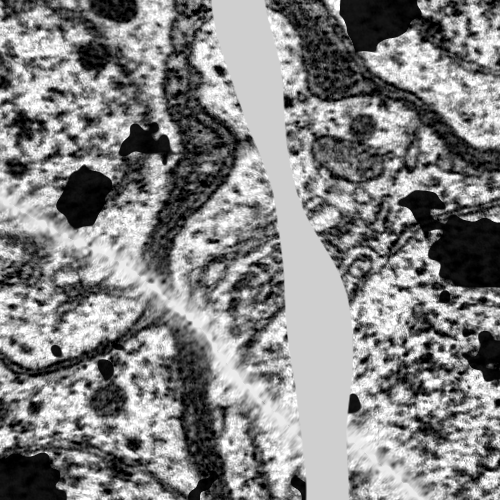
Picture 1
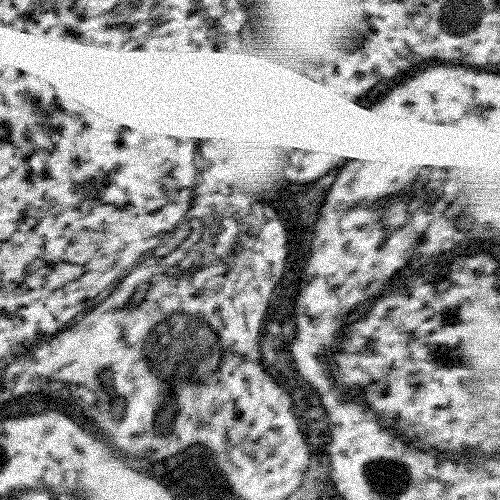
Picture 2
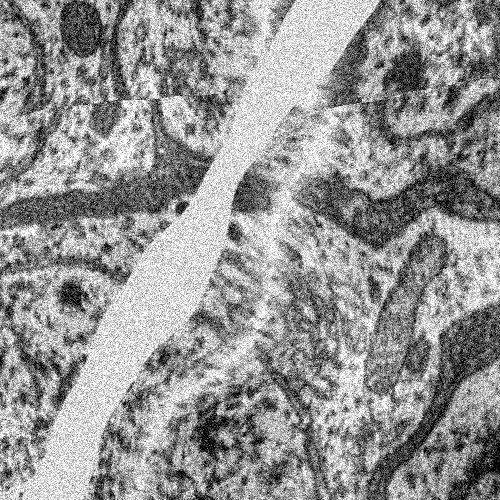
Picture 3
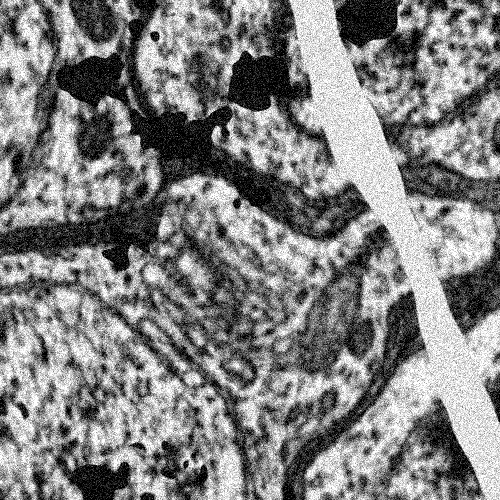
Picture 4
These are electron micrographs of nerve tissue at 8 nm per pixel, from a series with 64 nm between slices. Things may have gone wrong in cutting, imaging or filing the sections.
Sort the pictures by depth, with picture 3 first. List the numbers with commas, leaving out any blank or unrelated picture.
3, 4, 2, 1

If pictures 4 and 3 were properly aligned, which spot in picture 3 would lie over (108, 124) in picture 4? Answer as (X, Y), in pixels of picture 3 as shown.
(114, 108)

